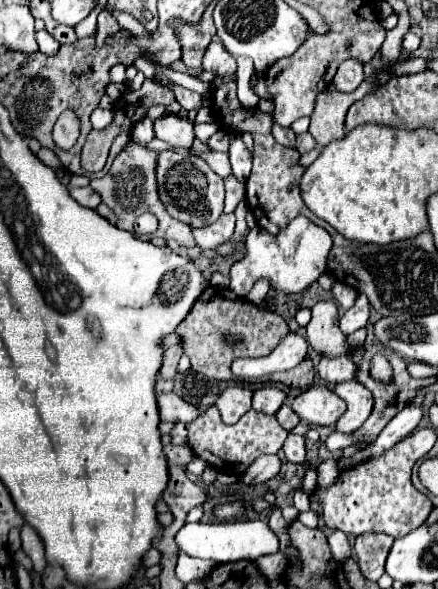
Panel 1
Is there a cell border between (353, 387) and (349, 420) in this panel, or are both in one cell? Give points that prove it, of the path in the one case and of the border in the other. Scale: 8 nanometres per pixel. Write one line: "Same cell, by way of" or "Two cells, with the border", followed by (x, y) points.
Same cell, by way of (351, 415)

